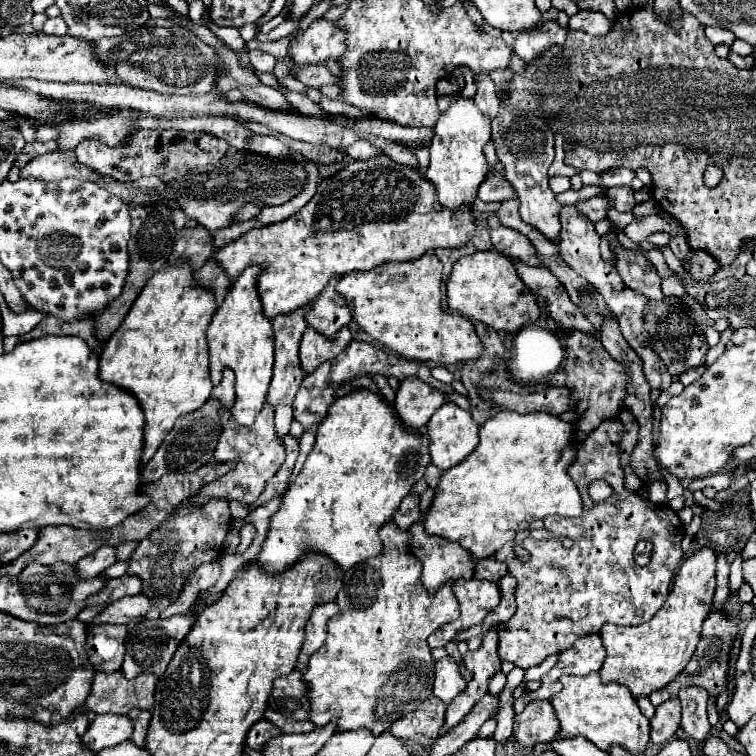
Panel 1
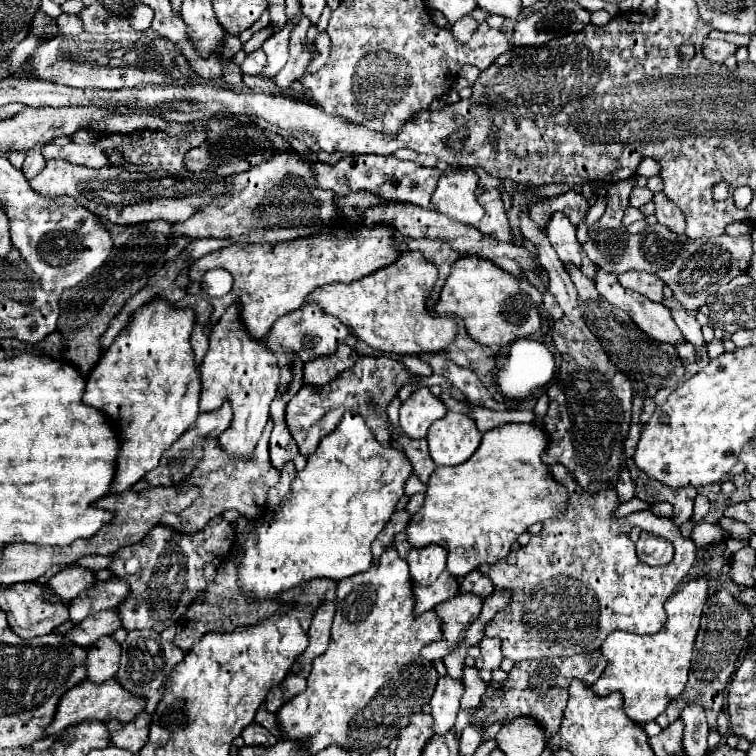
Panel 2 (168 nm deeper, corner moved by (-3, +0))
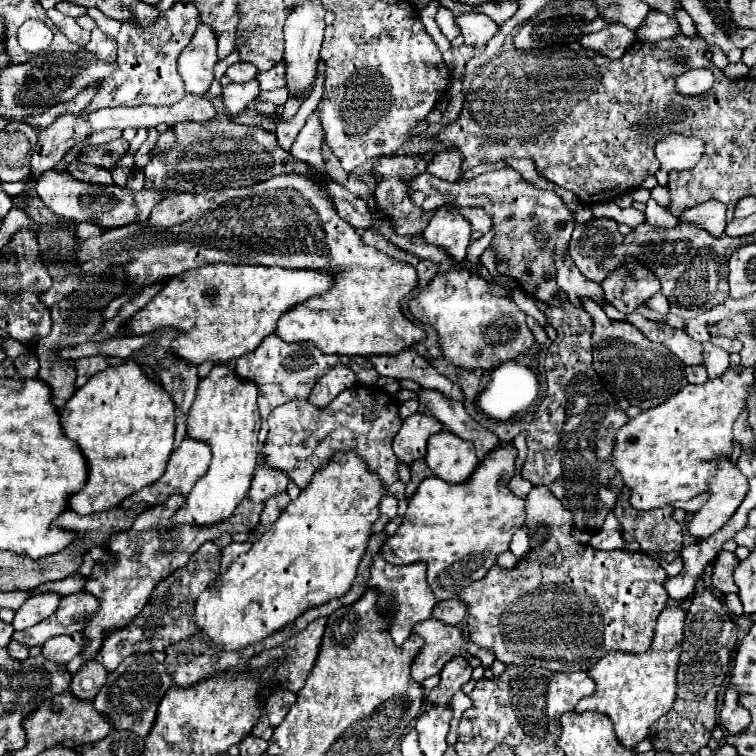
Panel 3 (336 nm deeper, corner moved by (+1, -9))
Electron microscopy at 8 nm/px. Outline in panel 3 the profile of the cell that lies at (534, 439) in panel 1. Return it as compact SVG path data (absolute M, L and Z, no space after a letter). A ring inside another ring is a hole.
M500 446L494 452L486 456L486 460L480 462L480 466L474 470L474 476L470 476L470 484L446 484L438 476L430 476L422 480L416 494L408 500L408 510L402 518L400 528L394 536L386 538L386 542L380 548L380 554L386 562L402 566L402 564L414 564L424 562L428 566L428 584L434 592L434 598L438 602L454 598L460 590L470 586L474 580L480 580L486 576L486 572L496 564L498 554L508 550L512 534L524 524L526 512L524 512L524 500L516 498L508 482L514 474L514 460L516 460L516 448L514 446Z

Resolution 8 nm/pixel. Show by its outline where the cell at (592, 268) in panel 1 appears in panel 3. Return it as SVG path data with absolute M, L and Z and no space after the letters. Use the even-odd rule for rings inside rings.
M638 312L628 314L628 322L634 324L638 330L642 330L648 340L668 346L672 353L678 356L686 366L698 366L698 364L702 366L704 364L702 344L698 344L696 340L686 336L684 330L670 328L670 326L658 324L658 322L650 322Z

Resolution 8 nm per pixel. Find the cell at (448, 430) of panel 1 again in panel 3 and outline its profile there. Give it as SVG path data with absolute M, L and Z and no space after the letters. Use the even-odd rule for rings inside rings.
M438 432L430 438L426 464L438 478L450 484L464 484L478 466L474 444L454 436L452 432Z

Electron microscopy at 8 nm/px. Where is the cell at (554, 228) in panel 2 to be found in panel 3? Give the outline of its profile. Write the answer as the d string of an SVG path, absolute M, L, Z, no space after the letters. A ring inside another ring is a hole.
M568 256L564 260L558 258L556 268L558 268L558 276L556 276L558 286L568 294L570 300L574 300L574 304L580 306L580 298L590 298L596 304L604 306L606 300L604 300L602 286L582 276L582 272L578 272L578 266Z

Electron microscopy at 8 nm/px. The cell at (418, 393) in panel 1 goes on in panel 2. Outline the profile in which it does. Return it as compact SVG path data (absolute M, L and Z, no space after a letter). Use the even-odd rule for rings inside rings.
M420 387L402 403L400 427L408 437L422 439L426 437L430 423L444 415L446 405L436 395L432 395L428 387Z

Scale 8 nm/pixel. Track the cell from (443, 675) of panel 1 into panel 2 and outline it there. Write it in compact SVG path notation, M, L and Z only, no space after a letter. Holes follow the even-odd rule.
M444 675L438 679L436 691L430 701L430 713L434 717L434 731L446 733L460 711L460 699L464 695L464 681L462 679L450 679L450 675Z

